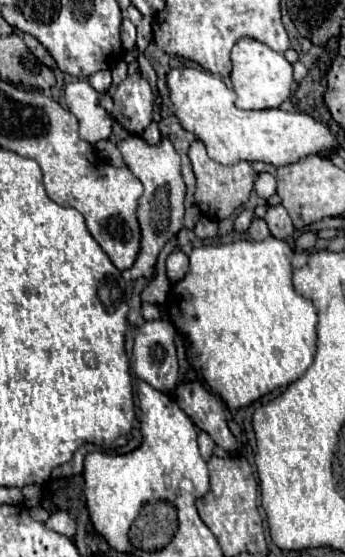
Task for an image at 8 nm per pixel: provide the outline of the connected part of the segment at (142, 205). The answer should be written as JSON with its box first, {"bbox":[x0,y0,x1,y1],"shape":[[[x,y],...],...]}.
{"bbox":[119,135,185,280],"shape":[[[161,135],[161,141],[157,145],[147,143],[143,137],[127,137],[119,143],[119,151],[127,163],[127,167],[137,177],[145,177],[145,197],[139,199],[137,205],[137,219],[141,227],[141,249],[139,257],[135,259],[135,265],[131,269],[121,272],[125,280],[153,279],[155,277],[155,265],[157,255],[163,249],[163,245],[183,227],[183,201],[185,201],[185,183],[181,177],[181,161],[179,153],[173,149],[173,143]]]}

